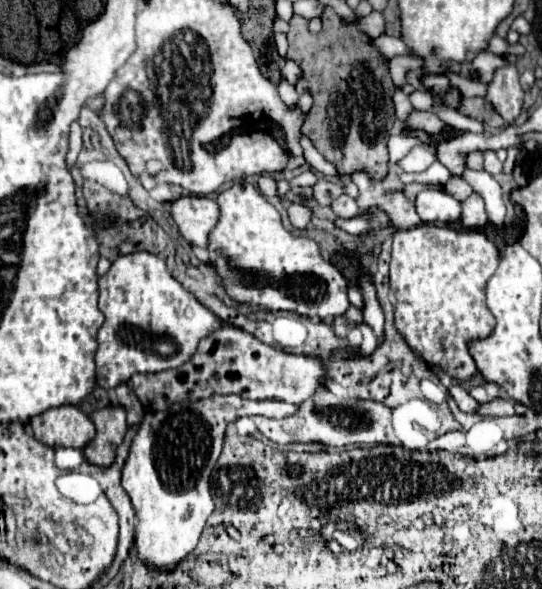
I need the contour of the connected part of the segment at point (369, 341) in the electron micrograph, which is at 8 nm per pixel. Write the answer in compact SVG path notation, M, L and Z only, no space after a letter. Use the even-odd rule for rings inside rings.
M362 322L360 326L358 326L358 330L362 332L362 336L364 336L364 340L362 340L362 348L364 348L364 354L370 354L372 350L374 350L374 346L376 346L376 342L378 342L378 338L376 338L376 334L374 334L374 330L366 324L366 322Z

